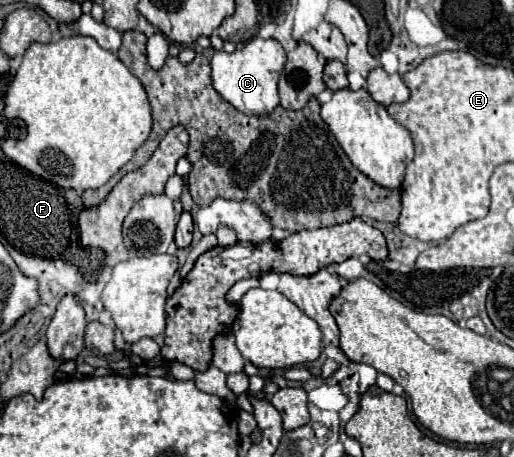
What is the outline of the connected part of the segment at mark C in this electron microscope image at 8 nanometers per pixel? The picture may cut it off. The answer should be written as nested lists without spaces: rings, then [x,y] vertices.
[[[252,38],[244,46],[236,48],[232,54],[224,50],[216,50],[210,58],[212,68],[212,86],[214,90],[230,102],[236,110],[252,116],[270,114],[278,106],[278,76],[286,64],[286,52],[278,40],[264,40],[264,38]]]

